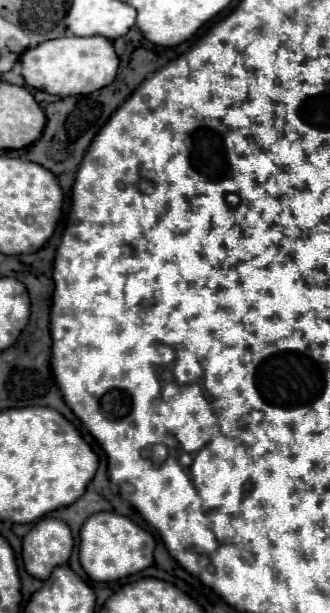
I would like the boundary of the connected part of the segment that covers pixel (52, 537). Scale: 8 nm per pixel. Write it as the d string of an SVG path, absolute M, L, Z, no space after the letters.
M57 518L39 520L23 538L25 570L39 580L49 578L55 566L63 566L69 562L73 544L75 542L71 528L63 520Z

